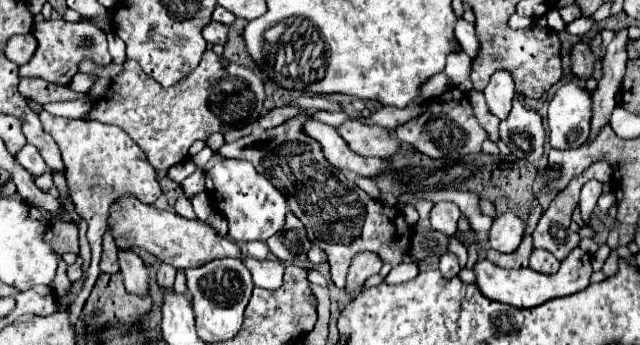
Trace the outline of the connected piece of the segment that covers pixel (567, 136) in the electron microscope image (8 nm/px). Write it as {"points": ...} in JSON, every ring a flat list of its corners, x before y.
{"points":[[576,83,562,85,548,105,550,145,556,149,580,147,590,135,590,119,590,91]]}

